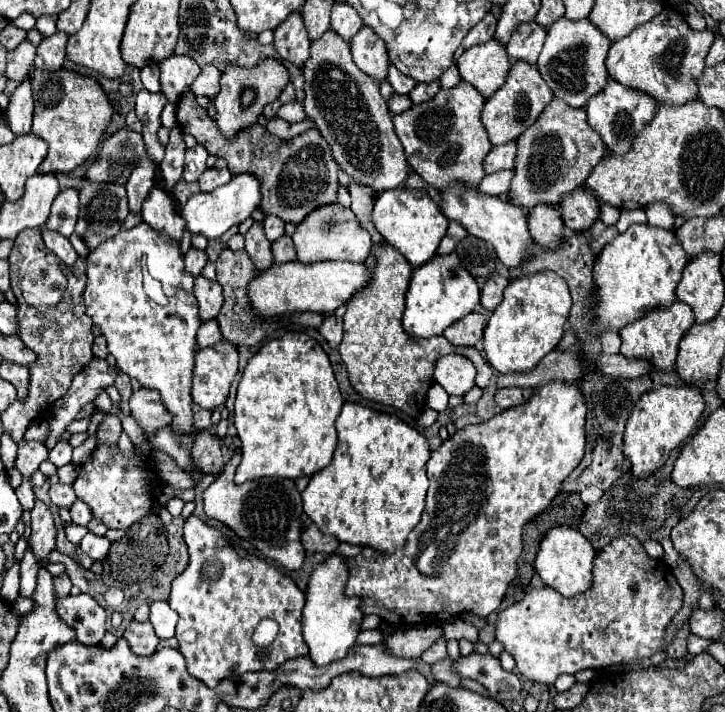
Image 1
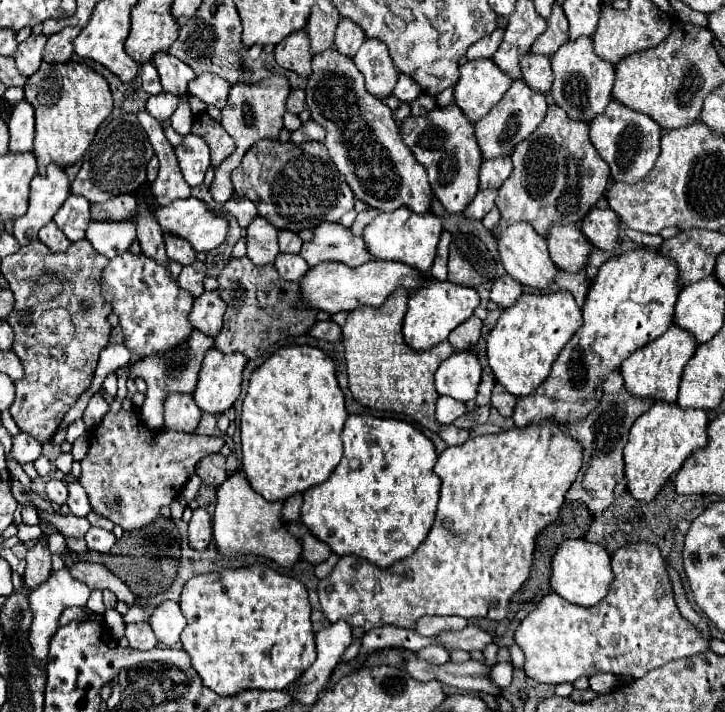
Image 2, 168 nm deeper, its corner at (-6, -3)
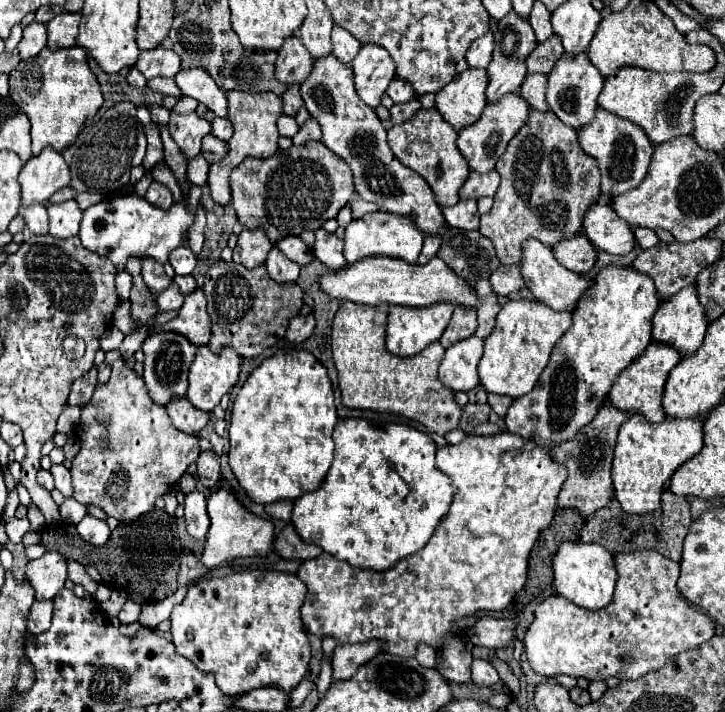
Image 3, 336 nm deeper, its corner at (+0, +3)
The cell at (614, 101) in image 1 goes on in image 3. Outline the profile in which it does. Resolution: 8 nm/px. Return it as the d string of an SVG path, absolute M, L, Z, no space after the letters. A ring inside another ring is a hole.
M601 107L597 109L595 119L579 129L579 145L587 155L597 159L601 169L601 193L611 197L625 193L643 181L653 153L653 143L639 125Z

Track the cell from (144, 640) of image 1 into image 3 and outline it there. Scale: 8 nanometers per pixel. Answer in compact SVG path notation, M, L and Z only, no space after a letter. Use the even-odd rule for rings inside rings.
M127 599L127 603L119 611L119 621L121 623L135 623L139 619L139 611L141 611L141 607L137 603L133 603L131 599Z

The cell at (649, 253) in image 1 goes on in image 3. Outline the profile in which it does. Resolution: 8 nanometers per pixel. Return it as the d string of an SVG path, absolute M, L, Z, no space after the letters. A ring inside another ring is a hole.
M607 265L603 267L591 287L583 293L581 301L577 303L573 311L573 325L571 329L557 341L553 347L549 365L543 369L537 385L533 387L531 393L525 397L519 397L513 401L505 415L507 431L521 435L525 439L535 441L537 445L549 445L555 447L567 439L571 439L581 427L593 421L597 415L597 409L605 403L607 393L615 381L615 377L633 361L639 357L645 347L651 343L651 321L653 315L657 313L661 299L657 297L657 289L653 289L653 279L645 277L645 273L637 273L633 267L617 267L617 265Z

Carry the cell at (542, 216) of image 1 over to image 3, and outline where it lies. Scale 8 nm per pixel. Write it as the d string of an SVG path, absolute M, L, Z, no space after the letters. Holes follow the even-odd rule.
M575 233L575 237L569 237L553 245L553 255L563 267L577 273L587 273L597 259L593 243L583 233Z

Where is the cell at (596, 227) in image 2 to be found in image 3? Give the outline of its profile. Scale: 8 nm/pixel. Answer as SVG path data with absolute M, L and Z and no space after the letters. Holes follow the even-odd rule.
M591 205L583 219L583 233L597 249L613 255L625 255L635 245L631 227L613 211L611 205Z

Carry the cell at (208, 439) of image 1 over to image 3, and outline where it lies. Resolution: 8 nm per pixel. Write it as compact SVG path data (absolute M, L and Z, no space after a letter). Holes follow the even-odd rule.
M213 451L199 453L197 477L207 489L215 489L219 485L219 457Z

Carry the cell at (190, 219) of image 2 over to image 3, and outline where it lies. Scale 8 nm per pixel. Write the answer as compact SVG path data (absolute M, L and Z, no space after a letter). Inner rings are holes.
M195 187L193 197L173 203L169 209L157 209L157 205L149 205L149 201L139 195L105 199L83 211L79 237L87 249L95 251L101 257L107 257L109 261L113 261L113 265L121 269L125 267L129 255L149 255L165 263L167 255L189 239L189 229L197 219L197 203L199 197L195 197Z

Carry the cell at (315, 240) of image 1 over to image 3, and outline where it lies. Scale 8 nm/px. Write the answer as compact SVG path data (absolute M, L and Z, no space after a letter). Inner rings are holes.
M323 227L315 231L315 245L311 253L315 259L319 259L327 269L341 269L347 265L345 255L343 255L345 241L339 239L335 233L327 233Z

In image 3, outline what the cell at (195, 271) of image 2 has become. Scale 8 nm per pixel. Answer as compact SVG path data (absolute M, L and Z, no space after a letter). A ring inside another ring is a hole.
M171 281L169 289L165 289L157 295L157 307L159 307L159 311L179 311L183 305L183 299L185 297L179 291L179 285L175 281Z

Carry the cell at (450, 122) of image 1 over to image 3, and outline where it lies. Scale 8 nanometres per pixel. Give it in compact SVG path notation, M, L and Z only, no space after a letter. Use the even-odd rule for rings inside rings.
M421 109L409 121L393 125L387 131L387 141L395 157L403 165L423 175L429 187L433 187L435 201L439 203L439 207L449 207L459 201L459 189L469 175L469 167L465 157L461 157L461 151L457 149L457 131L443 119L439 109Z

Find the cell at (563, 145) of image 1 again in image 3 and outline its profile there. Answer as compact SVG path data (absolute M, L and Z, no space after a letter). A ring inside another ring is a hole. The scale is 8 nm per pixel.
M535 109L529 113L527 123L509 141L507 151L501 155L495 167L501 175L501 183L493 197L493 207L489 213L481 215L479 227L479 233L493 241L501 265L517 265L521 259L521 243L529 237L539 239L547 247L553 247L557 241L581 231L583 215L597 201L601 193L601 183L597 161L593 161L593 157L589 157L579 147L581 145L577 141L577 129L567 127L563 121L559 121L559 117L553 111L539 113Z

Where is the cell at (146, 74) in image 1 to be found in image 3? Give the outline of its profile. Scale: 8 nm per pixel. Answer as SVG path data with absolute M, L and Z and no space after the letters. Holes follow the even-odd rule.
M133 67L133 69L129 71L127 81L129 81L129 85L135 87L135 89L145 89L145 87L147 87L147 79L145 79L145 75L143 75L137 67Z

